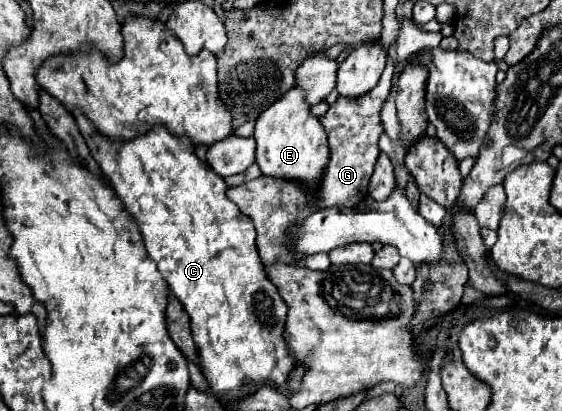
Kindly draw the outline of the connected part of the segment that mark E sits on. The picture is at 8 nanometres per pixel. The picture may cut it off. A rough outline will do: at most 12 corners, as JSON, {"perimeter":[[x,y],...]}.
{"perimeter":[[293,86],[255,124],[265,176],[317,186],[327,134]]}

